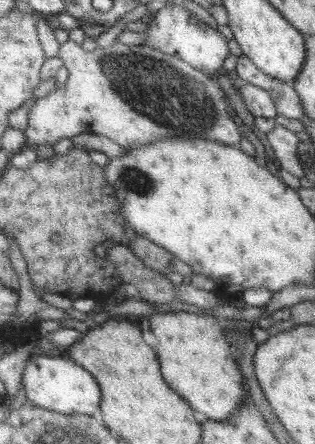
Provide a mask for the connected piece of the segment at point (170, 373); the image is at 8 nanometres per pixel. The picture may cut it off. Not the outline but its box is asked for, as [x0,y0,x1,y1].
[148,311,243,420]

